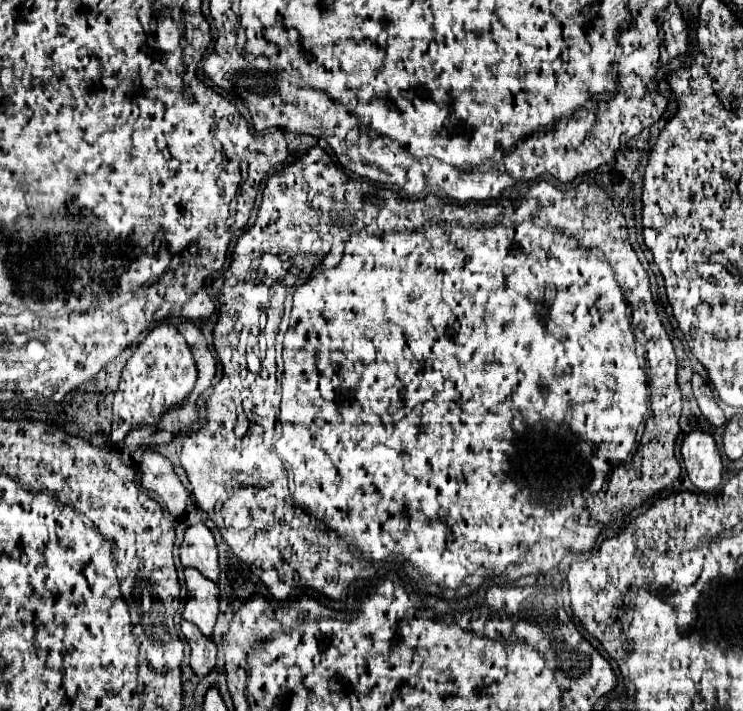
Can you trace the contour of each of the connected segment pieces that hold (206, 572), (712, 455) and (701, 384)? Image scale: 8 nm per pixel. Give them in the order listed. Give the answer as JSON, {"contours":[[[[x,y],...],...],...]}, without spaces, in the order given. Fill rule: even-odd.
{"contours":[[[[198,523],[188,527],[184,535],[184,543],[180,547],[180,561],[184,567],[194,567],[206,579],[218,583],[218,575],[220,575],[218,551],[212,531],[206,525]]],[[[704,431],[688,433],[682,441],[680,455],[686,465],[690,481],[700,491],[712,491],[720,485],[724,465],[712,435]]],[[[694,373],[692,377],[692,389],[694,389],[694,397],[698,401],[698,407],[702,411],[702,415],[716,427],[722,427],[726,423],[726,417],[722,413],[722,409],[716,405],[714,401],[714,393],[708,385],[706,379],[702,379],[698,373]]]]}

